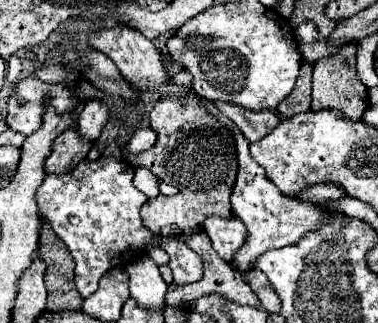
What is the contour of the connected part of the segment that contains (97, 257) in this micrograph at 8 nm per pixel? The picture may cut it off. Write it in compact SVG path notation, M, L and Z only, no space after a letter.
M100 157L96 161L80 161L68 173L50 173L42 181L36 203L40 217L50 223L54 233L64 241L76 263L76 287L82 297L98 289L100 277L110 267L120 267L144 253L154 235L142 225L140 207L148 197L132 185L134 167L114 157Z

